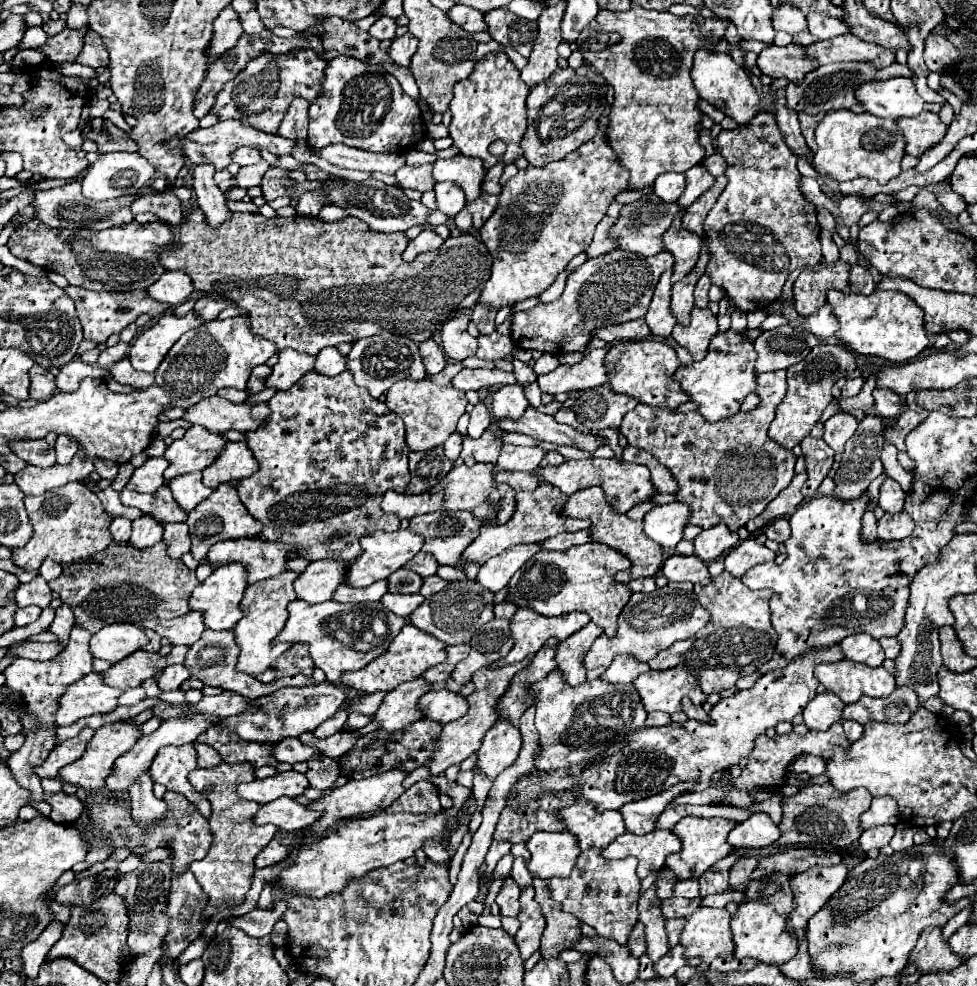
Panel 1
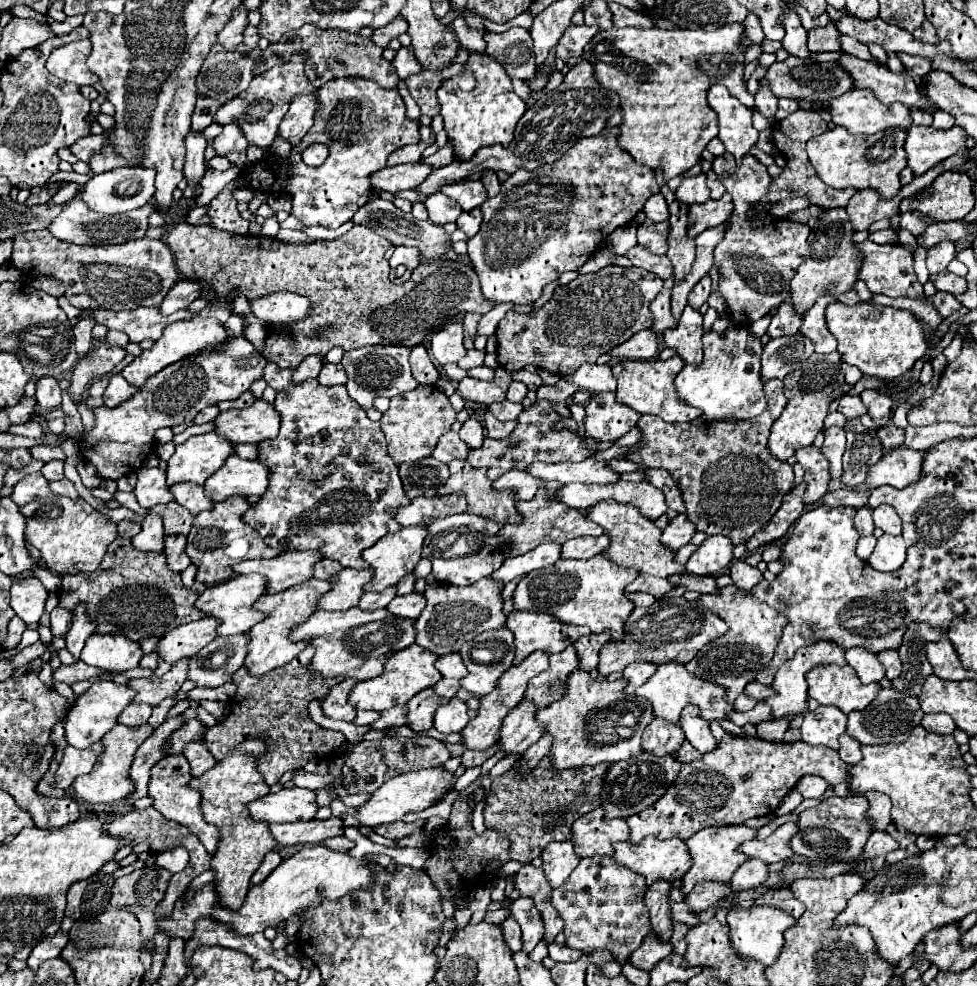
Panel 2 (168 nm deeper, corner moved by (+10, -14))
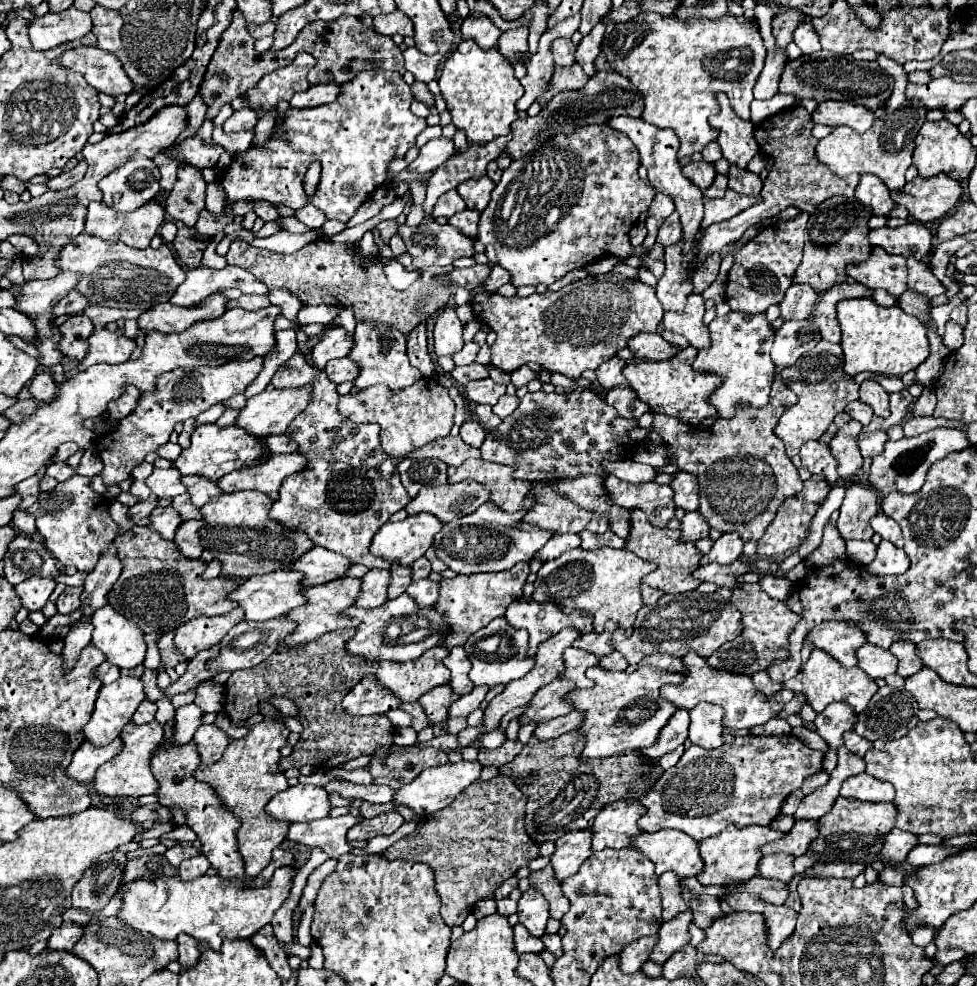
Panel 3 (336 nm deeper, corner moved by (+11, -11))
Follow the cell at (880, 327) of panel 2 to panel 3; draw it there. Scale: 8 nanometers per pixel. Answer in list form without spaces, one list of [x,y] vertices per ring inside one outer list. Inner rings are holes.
[[[871,298],[841,300],[837,304],[837,318],[843,330],[841,346],[845,354],[843,370],[849,376],[859,372],[873,372],[883,376],[903,376],[915,370],[929,356],[927,330],[919,318],[903,312],[899,306],[883,308]]]

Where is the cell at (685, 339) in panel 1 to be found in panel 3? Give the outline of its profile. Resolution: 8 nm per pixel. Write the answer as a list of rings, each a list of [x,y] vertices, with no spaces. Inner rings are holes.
[[[689,294],[687,306],[683,308],[683,312],[665,312],[665,316],[663,316],[665,330],[685,336],[689,340],[689,344],[697,350],[703,350],[711,344],[709,330],[703,324],[703,314],[705,314],[703,302],[705,300],[701,294]]]

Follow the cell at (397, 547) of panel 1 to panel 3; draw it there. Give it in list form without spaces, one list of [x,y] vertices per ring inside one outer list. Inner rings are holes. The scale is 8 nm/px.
[[[433,514],[407,516],[401,522],[387,522],[379,528],[371,542],[371,552],[385,560],[411,566],[433,544],[433,536],[443,528],[443,522]]]

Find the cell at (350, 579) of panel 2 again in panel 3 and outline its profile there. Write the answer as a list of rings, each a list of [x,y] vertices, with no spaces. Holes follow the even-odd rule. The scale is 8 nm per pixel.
[[[371,570],[363,578],[363,590],[357,598],[357,608],[377,608],[387,602],[387,586],[389,586],[389,570]]]

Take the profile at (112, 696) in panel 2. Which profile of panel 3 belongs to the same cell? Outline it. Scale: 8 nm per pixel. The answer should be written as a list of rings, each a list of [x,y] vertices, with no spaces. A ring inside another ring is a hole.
[[[121,676],[113,684],[103,686],[95,702],[95,712],[85,726],[85,738],[95,746],[113,742],[121,734],[121,728],[131,722],[143,700],[145,692],[139,678]]]

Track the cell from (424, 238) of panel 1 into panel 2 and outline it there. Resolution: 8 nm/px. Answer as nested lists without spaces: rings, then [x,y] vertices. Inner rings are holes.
[[[396,247],[390,257],[390,267],[396,269],[398,265],[406,265],[410,271],[416,269],[420,265],[420,251],[416,247]]]

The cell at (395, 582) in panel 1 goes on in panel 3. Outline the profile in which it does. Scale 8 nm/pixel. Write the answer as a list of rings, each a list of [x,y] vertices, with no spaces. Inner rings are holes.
[[[425,556],[419,558],[419,560],[415,560],[415,564],[411,568],[413,568],[413,580],[427,578],[431,574],[431,562]]]

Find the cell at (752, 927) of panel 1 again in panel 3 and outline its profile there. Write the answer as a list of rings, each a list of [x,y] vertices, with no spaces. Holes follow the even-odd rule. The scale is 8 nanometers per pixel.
[[[765,904],[765,922],[769,928],[769,948],[777,950],[783,940],[795,930],[795,920],[797,920],[797,912],[793,908],[787,906],[773,906],[773,904]]]

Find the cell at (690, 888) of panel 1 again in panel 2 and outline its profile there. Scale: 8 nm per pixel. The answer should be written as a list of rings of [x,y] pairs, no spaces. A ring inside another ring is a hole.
[[[702,883],[694,887],[692,893],[686,895],[686,905],[694,911],[702,911],[702,909],[708,909],[710,905],[722,903],[730,895],[732,891],[728,883]]]

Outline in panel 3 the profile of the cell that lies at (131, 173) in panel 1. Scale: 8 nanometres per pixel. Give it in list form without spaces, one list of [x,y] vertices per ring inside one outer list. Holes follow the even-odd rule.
[[[133,156],[99,182],[103,204],[117,212],[133,212],[159,192],[159,168],[147,156]]]

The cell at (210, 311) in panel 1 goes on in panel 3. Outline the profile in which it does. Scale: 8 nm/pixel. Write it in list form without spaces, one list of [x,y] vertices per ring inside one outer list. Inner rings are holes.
[[[241,296],[235,302],[227,304],[229,308],[243,308],[243,310],[259,310],[259,308],[267,308],[269,306],[269,298],[267,296]]]

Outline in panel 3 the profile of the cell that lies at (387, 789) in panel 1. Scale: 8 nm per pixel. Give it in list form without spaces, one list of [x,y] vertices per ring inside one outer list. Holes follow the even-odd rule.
[[[461,760],[461,762],[457,762],[457,764],[445,764],[445,766],[427,768],[427,770],[421,772],[421,776],[417,776],[411,784],[399,788],[393,802],[409,806],[409,808],[415,810],[419,816],[435,814],[437,810],[441,810],[441,808],[445,808],[447,804],[451,804],[451,800],[453,800],[459,792],[463,792],[469,784],[477,782],[479,776],[481,776],[481,770],[483,770],[483,766],[481,766],[479,762],[465,762],[465,760]]]

